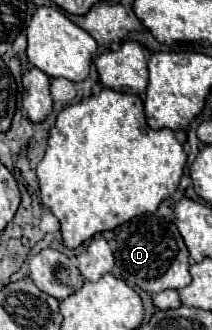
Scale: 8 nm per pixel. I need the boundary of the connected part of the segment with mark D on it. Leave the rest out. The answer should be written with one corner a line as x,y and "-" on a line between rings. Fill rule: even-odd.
156,214
138,216
138,218
126,222
124,226
120,226
120,232
114,238
112,248
114,248
116,266
120,270
120,276
128,284
142,288
148,294
158,294
168,288
182,290
192,280
190,272
188,272
190,254
188,254
188,248
182,240
178,228
172,222
168,222

